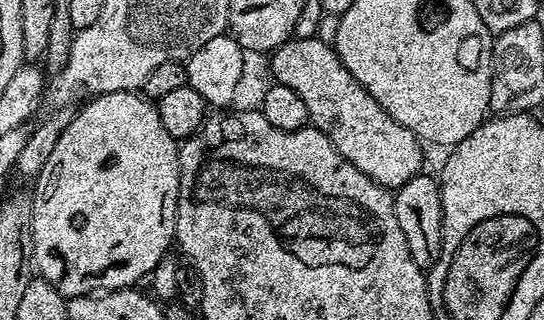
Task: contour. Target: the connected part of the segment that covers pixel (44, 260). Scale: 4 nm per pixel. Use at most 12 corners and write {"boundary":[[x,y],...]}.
{"boundary":[[138,92],[85,101],[36,177],[37,275],[145,281],[178,150]]}

